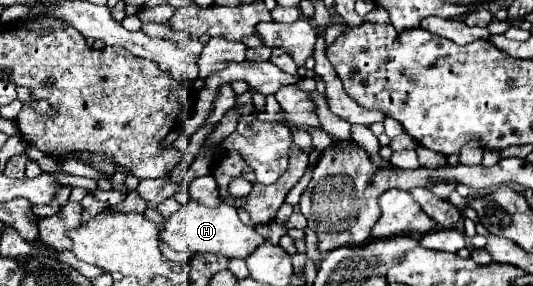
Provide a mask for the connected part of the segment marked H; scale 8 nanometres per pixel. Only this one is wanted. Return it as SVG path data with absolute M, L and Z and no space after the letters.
M190 199L182 209L178 209L174 215L170 215L166 219L164 229L160 231L160 237L164 243L168 243L172 249L176 251L192 251L192 253L222 253L226 257L238 257L244 259L248 257L252 251L256 251L256 247L260 247L260 243L264 243L266 239L252 227L246 227L236 209L222 203L216 209L210 209L206 205L196 203L194 199Z

